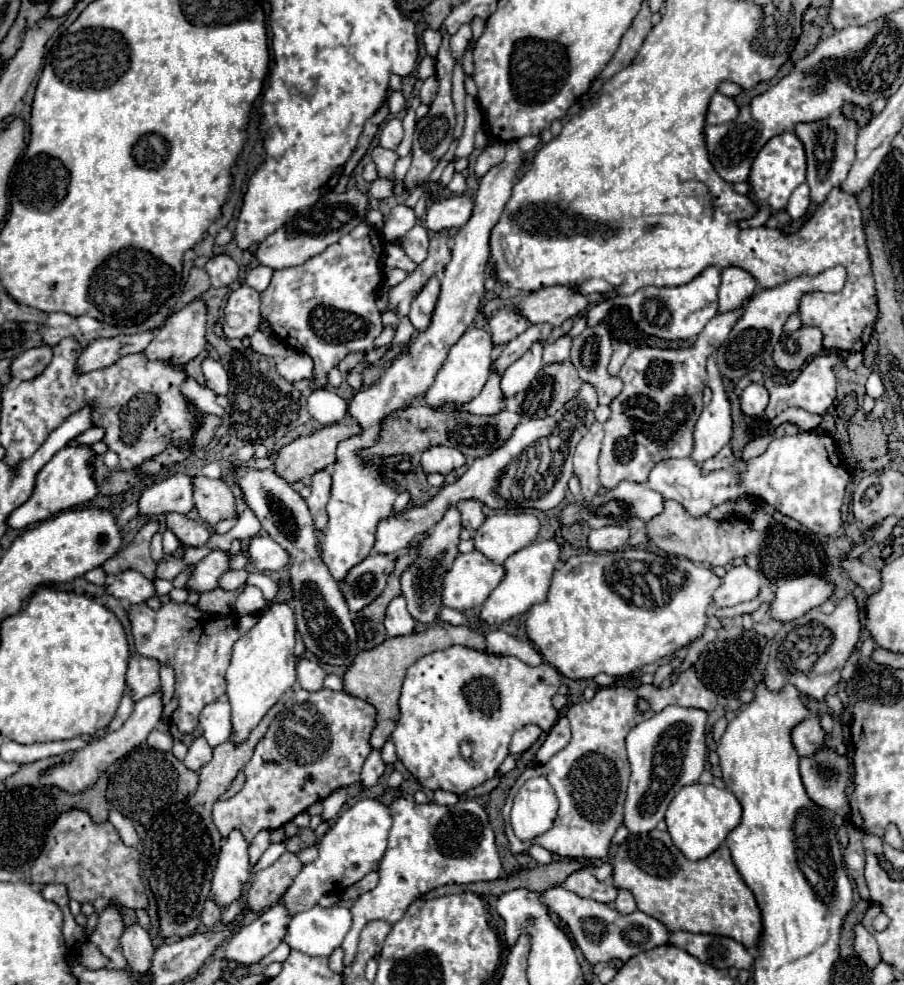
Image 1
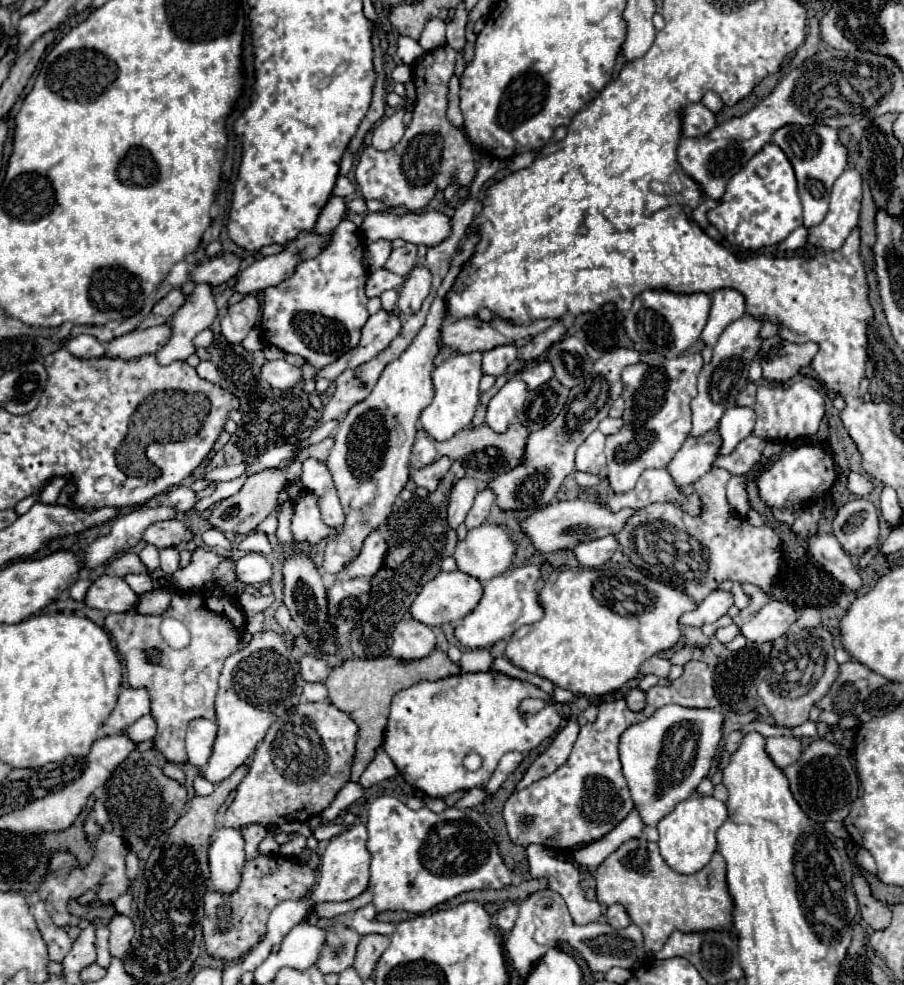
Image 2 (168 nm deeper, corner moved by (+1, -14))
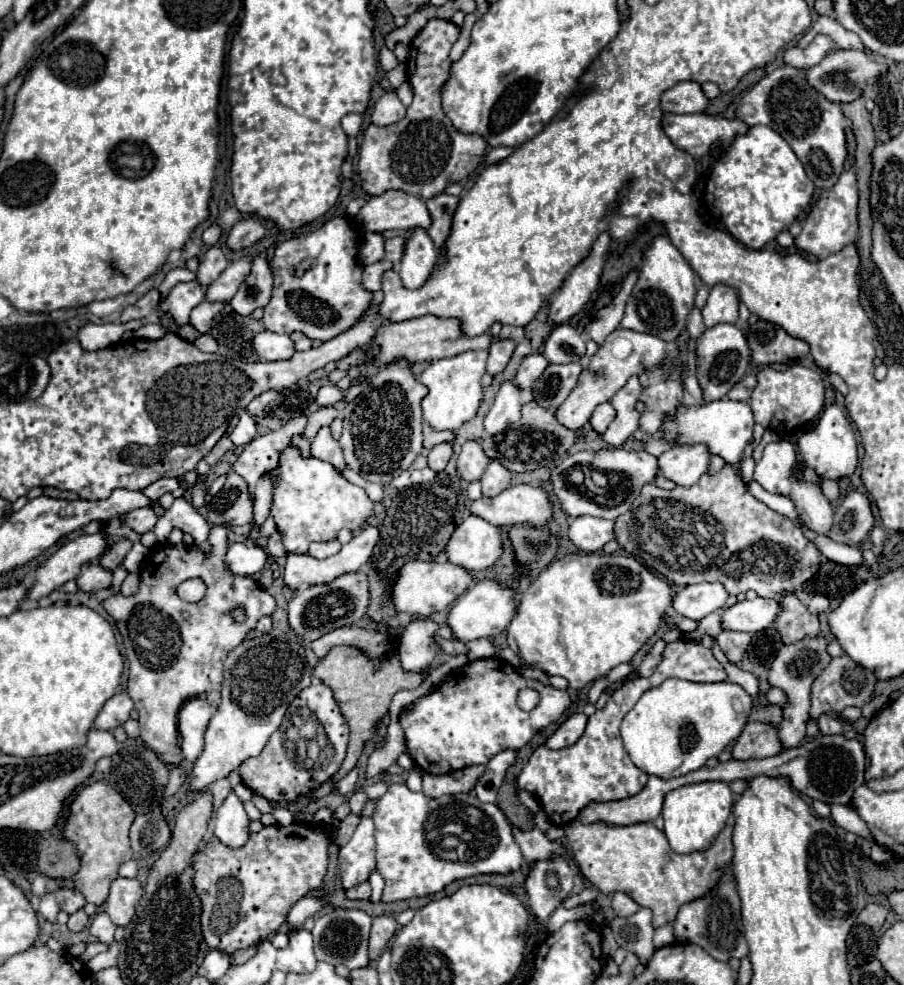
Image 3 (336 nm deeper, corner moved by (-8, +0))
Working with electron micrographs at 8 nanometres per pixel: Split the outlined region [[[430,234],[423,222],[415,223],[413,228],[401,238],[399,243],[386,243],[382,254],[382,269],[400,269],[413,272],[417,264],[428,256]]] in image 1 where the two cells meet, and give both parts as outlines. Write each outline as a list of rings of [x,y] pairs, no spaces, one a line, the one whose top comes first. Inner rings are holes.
[[[417,222],[415,226],[410,228],[409,232],[401,238],[398,246],[402,248],[402,251],[405,251],[405,255],[409,259],[419,264],[428,256],[429,237],[430,234],[425,224],[423,224],[423,222]]]
[[[386,243],[384,254],[382,254],[382,269],[400,269],[407,273],[413,272],[417,263],[405,255],[405,251],[398,246],[398,243]]]

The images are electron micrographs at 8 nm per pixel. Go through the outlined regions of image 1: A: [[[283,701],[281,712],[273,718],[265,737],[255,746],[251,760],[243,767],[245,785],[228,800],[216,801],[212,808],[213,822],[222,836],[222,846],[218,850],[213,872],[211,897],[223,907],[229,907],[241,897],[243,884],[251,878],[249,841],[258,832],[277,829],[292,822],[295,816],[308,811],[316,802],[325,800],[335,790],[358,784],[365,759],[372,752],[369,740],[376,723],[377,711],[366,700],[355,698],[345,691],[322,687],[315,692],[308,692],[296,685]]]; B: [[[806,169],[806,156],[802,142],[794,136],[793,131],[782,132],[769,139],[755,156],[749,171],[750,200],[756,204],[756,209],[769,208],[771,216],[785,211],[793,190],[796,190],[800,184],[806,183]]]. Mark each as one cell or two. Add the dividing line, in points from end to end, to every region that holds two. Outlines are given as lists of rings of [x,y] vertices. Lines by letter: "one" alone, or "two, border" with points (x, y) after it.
A: two, border (224, 839), (228, 832), (236, 827), (248, 842)
B: one

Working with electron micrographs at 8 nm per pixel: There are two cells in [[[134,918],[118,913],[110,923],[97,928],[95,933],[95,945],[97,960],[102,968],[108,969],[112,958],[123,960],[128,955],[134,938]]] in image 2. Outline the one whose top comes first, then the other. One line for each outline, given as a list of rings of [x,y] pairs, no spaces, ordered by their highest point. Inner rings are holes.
[[[118,913],[107,925],[109,929],[109,951],[113,958],[123,960],[128,955],[134,938],[134,918]]]
[[[103,925],[97,928],[95,933],[95,945],[97,953],[95,964],[99,964],[102,968],[108,969],[113,957],[109,951],[109,929],[107,926]]]

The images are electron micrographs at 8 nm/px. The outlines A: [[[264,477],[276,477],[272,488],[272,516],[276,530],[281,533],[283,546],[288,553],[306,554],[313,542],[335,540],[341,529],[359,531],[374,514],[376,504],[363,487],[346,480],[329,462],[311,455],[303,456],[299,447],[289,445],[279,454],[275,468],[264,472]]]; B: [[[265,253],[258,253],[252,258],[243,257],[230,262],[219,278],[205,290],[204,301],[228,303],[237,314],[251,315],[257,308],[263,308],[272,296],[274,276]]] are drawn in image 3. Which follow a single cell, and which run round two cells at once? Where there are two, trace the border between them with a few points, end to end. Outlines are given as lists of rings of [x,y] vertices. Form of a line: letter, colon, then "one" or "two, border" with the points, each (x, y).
A: one
B: two, border (249, 258), (250, 267), (248, 273), (242, 279), (228, 302)

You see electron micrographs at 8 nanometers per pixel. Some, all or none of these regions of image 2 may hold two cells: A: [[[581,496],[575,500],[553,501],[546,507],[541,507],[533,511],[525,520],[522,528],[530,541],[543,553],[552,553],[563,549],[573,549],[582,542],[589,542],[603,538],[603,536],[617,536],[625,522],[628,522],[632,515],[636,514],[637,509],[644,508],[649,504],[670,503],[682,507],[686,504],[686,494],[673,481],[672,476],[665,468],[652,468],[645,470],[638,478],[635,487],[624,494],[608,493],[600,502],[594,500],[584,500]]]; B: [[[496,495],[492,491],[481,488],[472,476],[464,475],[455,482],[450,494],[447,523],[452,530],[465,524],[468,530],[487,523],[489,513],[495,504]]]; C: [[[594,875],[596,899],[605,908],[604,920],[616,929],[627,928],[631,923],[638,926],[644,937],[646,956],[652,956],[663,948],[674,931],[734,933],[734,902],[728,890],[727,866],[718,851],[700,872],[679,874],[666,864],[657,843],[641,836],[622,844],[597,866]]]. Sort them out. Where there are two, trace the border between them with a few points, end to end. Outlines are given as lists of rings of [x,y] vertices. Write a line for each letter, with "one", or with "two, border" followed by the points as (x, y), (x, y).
A: two, border (603, 499), (612, 510), (618, 510), (626, 506), (636, 509)
B: two, border (480, 487), (473, 498), (472, 505), (467, 511), (463, 523)
C: two, border (605, 908), (611, 903), (619, 903), (627, 912), (631, 922)

